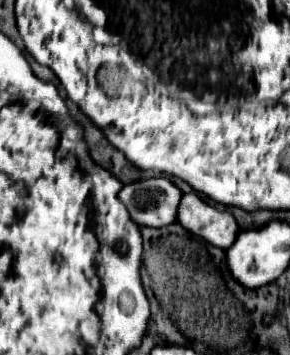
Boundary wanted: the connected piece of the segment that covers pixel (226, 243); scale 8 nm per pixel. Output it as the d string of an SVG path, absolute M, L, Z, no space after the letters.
M183 194L177 220L183 228L205 238L221 250L227 250L239 234L239 226L231 212L215 210L213 206L205 204L197 194Z

